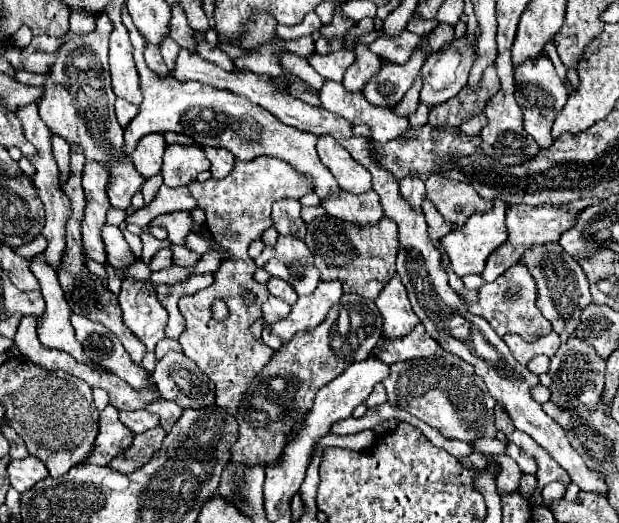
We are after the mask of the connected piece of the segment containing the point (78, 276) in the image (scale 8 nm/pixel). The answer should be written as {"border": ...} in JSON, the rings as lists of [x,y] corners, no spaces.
{"border":[[[71,149],[71,175],[69,175],[69,181],[63,185],[63,191],[67,193],[67,197],[71,199],[71,217],[67,221],[67,253],[63,255],[63,261],[61,261],[61,267],[59,267],[59,283],[61,283],[61,289],[65,293],[65,299],[71,307],[73,313],[77,315],[83,315],[91,321],[97,321],[101,325],[105,325],[107,329],[111,329],[119,341],[123,343],[123,347],[127,349],[127,353],[131,355],[131,359],[135,363],[141,363],[143,355],[147,353],[145,345],[125,327],[123,323],[123,317],[121,317],[121,307],[119,307],[119,299],[115,293],[111,293],[107,289],[107,283],[103,279],[97,279],[93,273],[89,273],[87,265],[85,265],[85,251],[83,251],[83,241],[81,241],[81,221],[83,221],[83,213],[85,213],[85,205],[87,205],[87,199],[85,199],[85,193],[83,193],[83,187],[81,187],[81,175],[83,175],[83,165],[85,165],[85,159],[83,159],[83,153],[81,149]]]}

